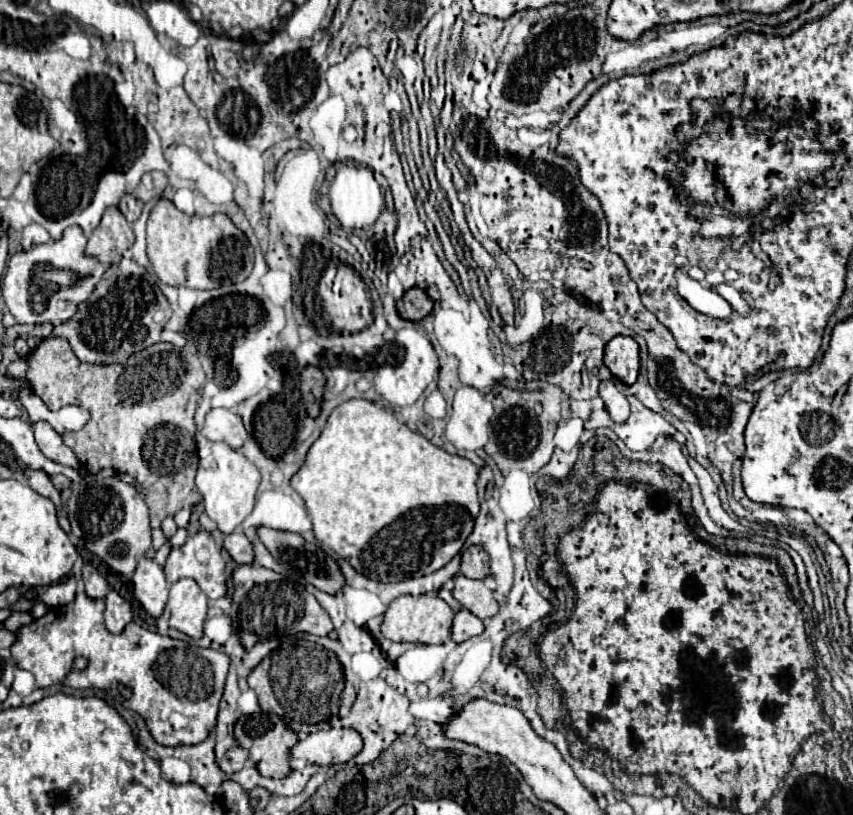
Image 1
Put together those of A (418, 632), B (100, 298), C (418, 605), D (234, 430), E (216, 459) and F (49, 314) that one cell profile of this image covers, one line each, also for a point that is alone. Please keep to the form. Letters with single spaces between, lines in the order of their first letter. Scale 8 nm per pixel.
A C
B
D
E
F

